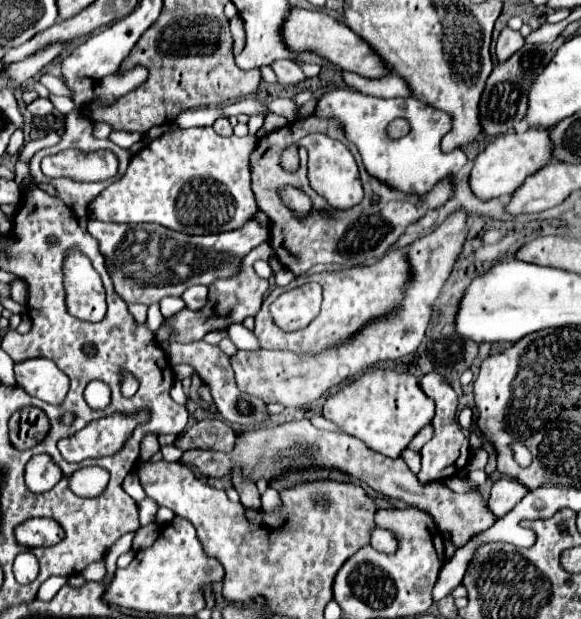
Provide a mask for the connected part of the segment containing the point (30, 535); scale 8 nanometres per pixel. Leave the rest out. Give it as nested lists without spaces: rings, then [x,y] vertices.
[[[28,519],[16,529],[16,539],[26,547],[52,547],[64,539],[64,529],[54,519]]]

